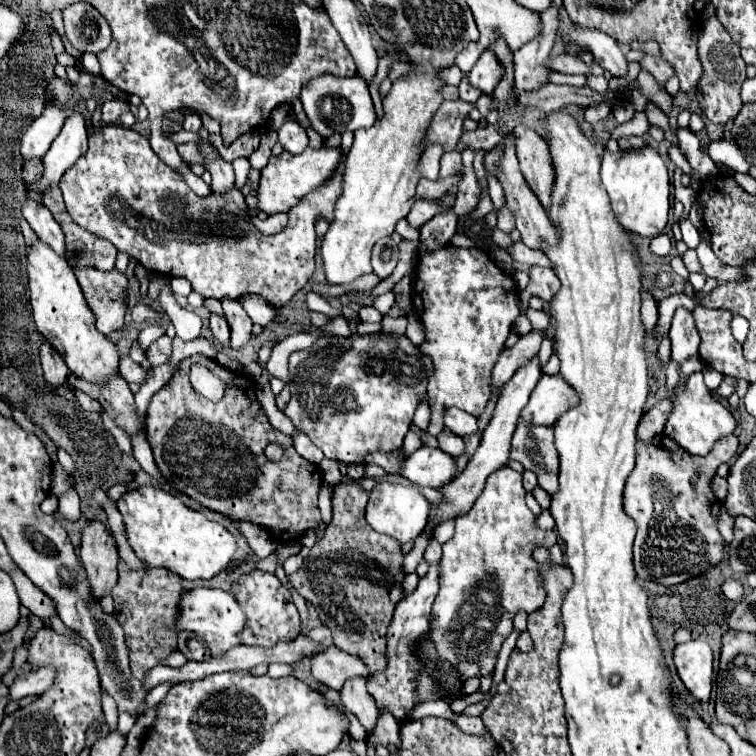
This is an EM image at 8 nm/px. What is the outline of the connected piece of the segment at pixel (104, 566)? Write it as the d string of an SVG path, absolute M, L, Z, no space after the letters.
M93 520L93 522L85 524L85 528L81 532L79 558L87 572L91 594L97 600L111 594L111 590L117 582L119 554L117 554L113 536L103 522Z

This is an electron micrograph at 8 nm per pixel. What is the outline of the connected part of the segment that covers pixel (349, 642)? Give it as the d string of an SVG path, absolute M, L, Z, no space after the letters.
M343 482L335 486L333 494L333 520L325 528L325 534L321 540L315 542L315 546L309 550L309 556L303 560L301 568L287 576L287 582L293 590L297 590L309 604L313 604L319 610L321 622L331 630L333 644L339 650L345 650L349 654L355 654L359 658L365 658L365 664L371 668L371 672L383 670L385 666L385 632L391 622L393 610L397 602L401 600L401 582L405 574L401 572L401 546L399 542L391 540L389 536L383 536L371 526L367 526L363 518L363 510L367 504L369 494L359 488L353 482Z

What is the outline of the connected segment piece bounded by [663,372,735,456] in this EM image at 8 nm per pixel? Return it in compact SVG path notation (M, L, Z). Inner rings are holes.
M695 372L689 376L689 380L685 384L679 384L679 388L673 390L671 394L675 406L673 412L665 424L665 432L671 440L675 440L683 450L687 450L693 456L707 456L713 448L713 444L717 440L721 440L727 434L735 432L735 418L733 414L721 404L717 402L709 388L703 382L703 374Z

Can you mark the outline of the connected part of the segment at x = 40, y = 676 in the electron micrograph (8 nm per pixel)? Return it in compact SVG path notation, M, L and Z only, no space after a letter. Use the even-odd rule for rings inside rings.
M43 666L31 672L27 678L15 680L9 690L13 690L13 700L21 700L25 696L39 696L43 694L55 680L55 670L51 666Z

